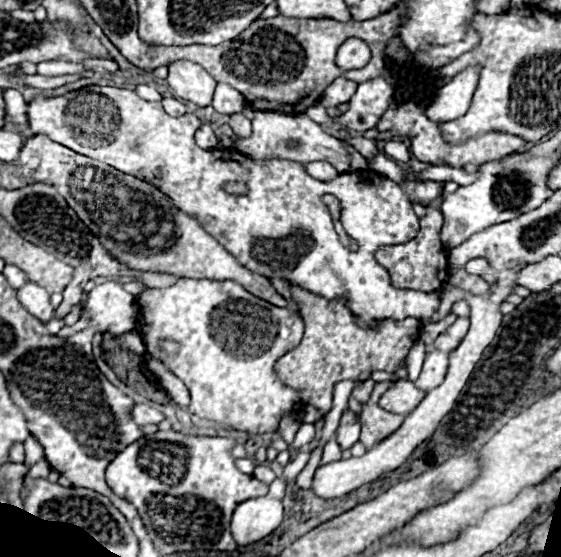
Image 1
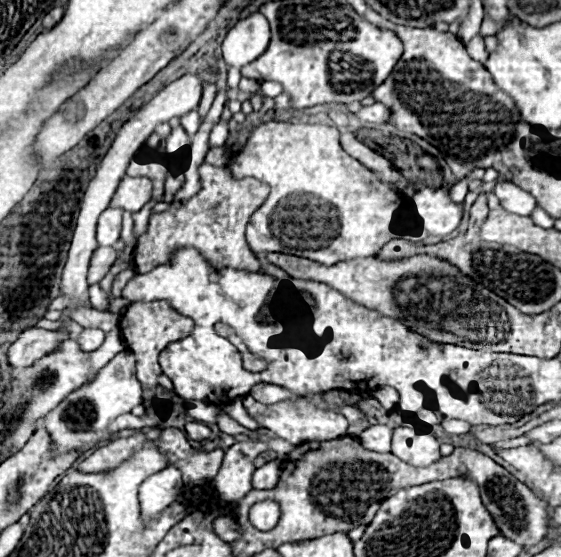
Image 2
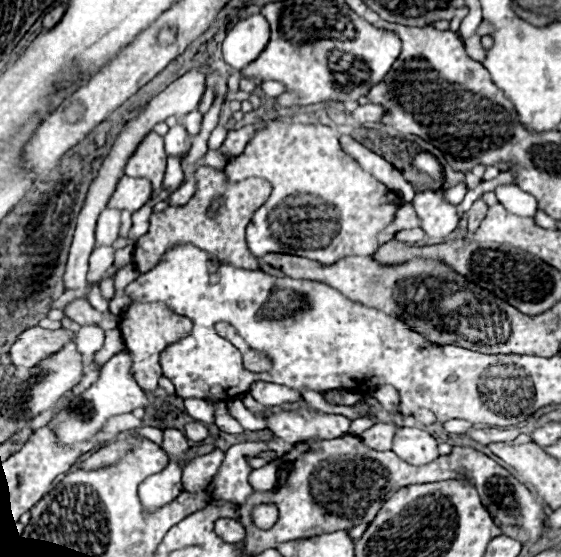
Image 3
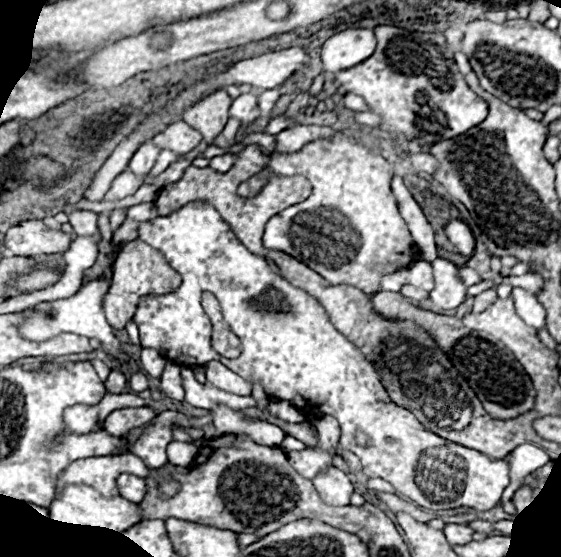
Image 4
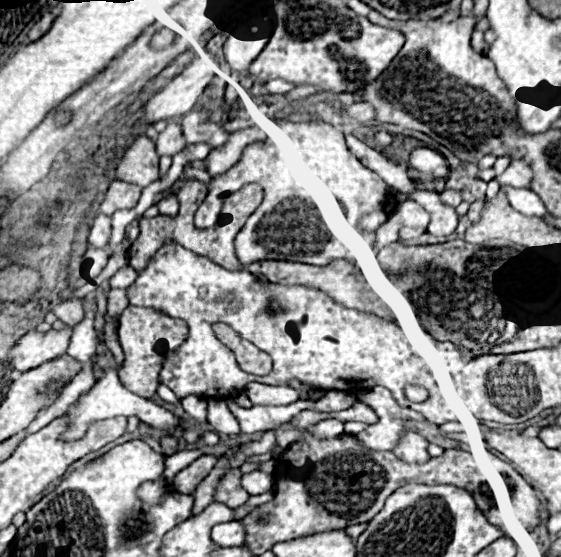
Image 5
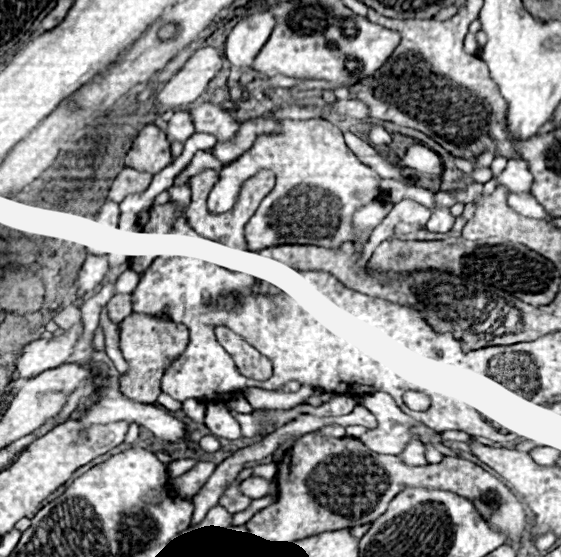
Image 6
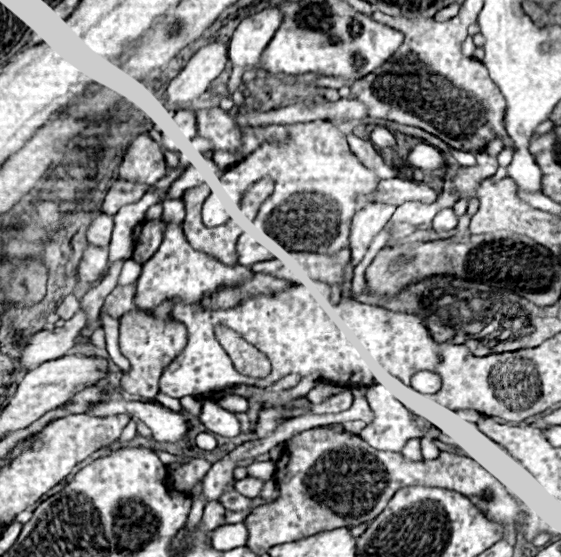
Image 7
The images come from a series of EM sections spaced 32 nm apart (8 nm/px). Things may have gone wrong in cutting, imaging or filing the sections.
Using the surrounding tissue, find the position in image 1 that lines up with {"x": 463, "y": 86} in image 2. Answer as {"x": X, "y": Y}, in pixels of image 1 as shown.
{"x": 57, "y": 421}

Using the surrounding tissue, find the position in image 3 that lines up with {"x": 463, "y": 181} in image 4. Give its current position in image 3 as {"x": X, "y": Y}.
{"x": 406, "y": 114}

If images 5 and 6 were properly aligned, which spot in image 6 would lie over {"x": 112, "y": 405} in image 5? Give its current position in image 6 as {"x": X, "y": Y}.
{"x": 114, "y": 412}

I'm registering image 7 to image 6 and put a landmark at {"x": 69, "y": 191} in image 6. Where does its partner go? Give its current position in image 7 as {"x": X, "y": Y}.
{"x": 63, "y": 202}

